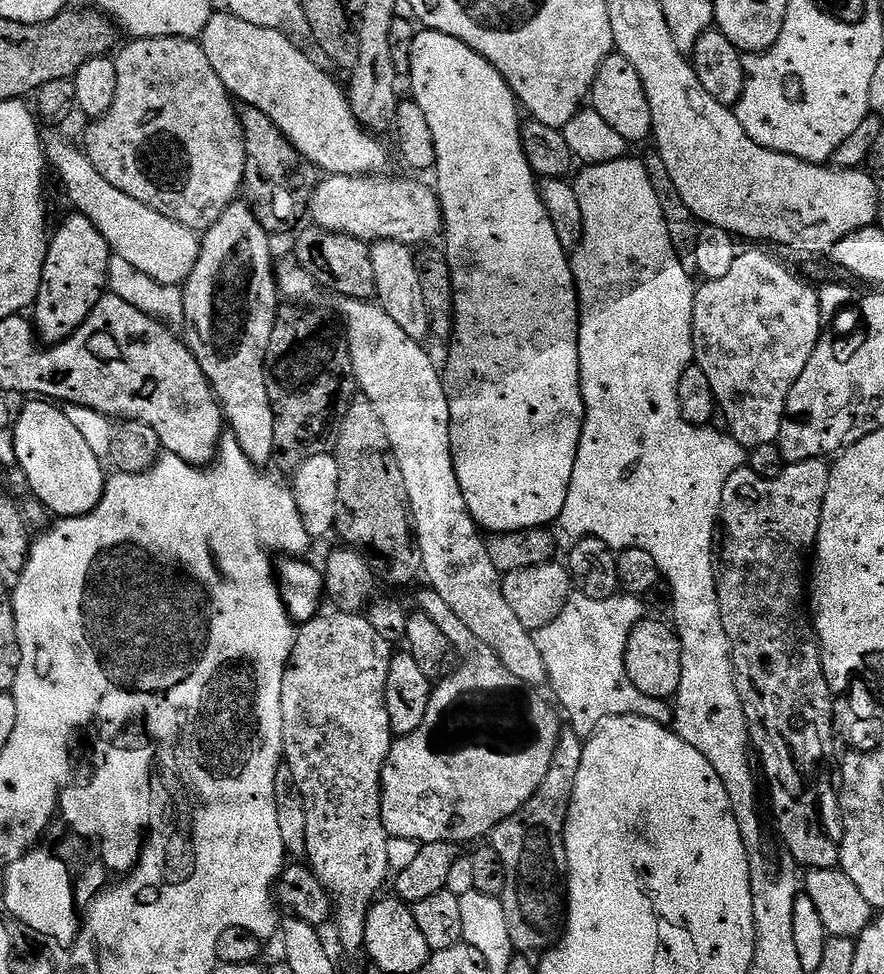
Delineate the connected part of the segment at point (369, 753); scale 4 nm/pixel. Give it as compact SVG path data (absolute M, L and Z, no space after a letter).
M332 610L332 613L321 614L314 617L310 622L299 625L294 650L288 659L288 665L282 678L282 738L284 739L283 763L290 770L290 774L296 783L296 791L302 798L302 806L306 806L306 850L308 855L306 863L312 873L322 882L322 886L332 897L334 905L334 925L336 924L336 936L340 944L348 952L360 952L364 947L366 938L366 918L368 909L381 895L380 887L389 883L390 869L386 858L386 846L390 839L388 831L382 826L382 810L380 809L380 779L382 770L386 766L386 758L392 749L392 727L390 726L390 714L386 710L386 678L390 674L390 662L394 655L393 645L381 638L374 626L370 626L367 615L354 612L342 612Z

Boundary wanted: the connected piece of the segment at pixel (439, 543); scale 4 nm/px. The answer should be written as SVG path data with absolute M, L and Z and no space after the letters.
M347 298L341 299L339 303L339 315L346 325L346 339L356 375L356 387L372 403L374 410L378 410L378 418L382 418L382 426L386 426L386 438L390 438L392 453L396 455L396 461L402 470L406 494L410 494L416 546L420 549L420 557L424 563L423 575L428 575L428 580L432 583L429 584L431 591L442 594L442 598L450 605L450 610L454 610L454 614L462 618L462 623L474 635L482 638L482 642L486 642L490 650L494 650L502 666L510 670L513 681L547 685L546 666L542 662L542 656L538 654L536 637L530 629L522 626L522 622L518 622L514 610L510 610L504 593L502 573L494 566L494 562L490 562L482 529L474 522L466 506L466 498L462 498L462 486L458 486L450 450L450 406L448 395L444 393L441 369L436 369L435 362L424 349L425 345L410 338L410 334L406 334L406 330L402 330L402 326L398 326L398 322L394 322L394 318L390 318L390 314L386 314L386 310L379 303Z

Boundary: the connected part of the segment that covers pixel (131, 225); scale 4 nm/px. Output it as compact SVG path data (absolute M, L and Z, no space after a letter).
M45 135L42 140L47 163L60 175L64 183L64 192L79 215L90 218L94 226L106 238L113 256L126 258L134 270L146 274L163 284L183 285L194 270L200 253L201 237L193 229L174 222L174 218L166 218L166 214L158 214L150 206L142 206L130 194L122 194L122 190L114 190L98 170L94 170L94 162L90 162L83 147L71 144L64 136Z

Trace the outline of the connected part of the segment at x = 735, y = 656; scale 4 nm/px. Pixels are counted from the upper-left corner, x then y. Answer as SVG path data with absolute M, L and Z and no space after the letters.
M823 459L788 464L778 478L769 480L754 474L754 470L747 466L739 468L726 478L714 537L720 617L732 647L732 673L736 679L736 693L746 714L748 738L758 757L763 779L764 776L768 779L766 792L772 795L776 832L789 854L797 860L795 863L804 870L840 868L839 843L824 833L820 808L816 805L816 792L812 789L816 771L824 760L824 747L832 736L834 693L826 682L820 642L806 607L806 576L804 580L804 567L807 564L809 567L816 546L829 482L830 468Z

